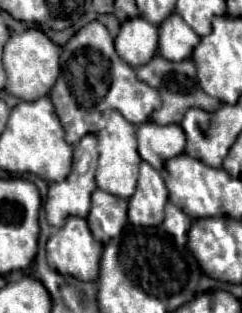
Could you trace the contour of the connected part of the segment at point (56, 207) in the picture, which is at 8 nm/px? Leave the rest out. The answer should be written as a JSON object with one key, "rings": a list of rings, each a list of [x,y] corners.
{"rings":[[[91,163],[87,173],[83,173],[83,175],[71,173],[63,183],[49,183],[47,201],[43,205],[47,223],[53,225],[53,227],[61,227],[65,223],[65,219],[71,217],[71,215],[73,217],[87,217],[87,209],[91,207],[93,189],[97,189],[97,185],[95,185],[95,163]]]}

